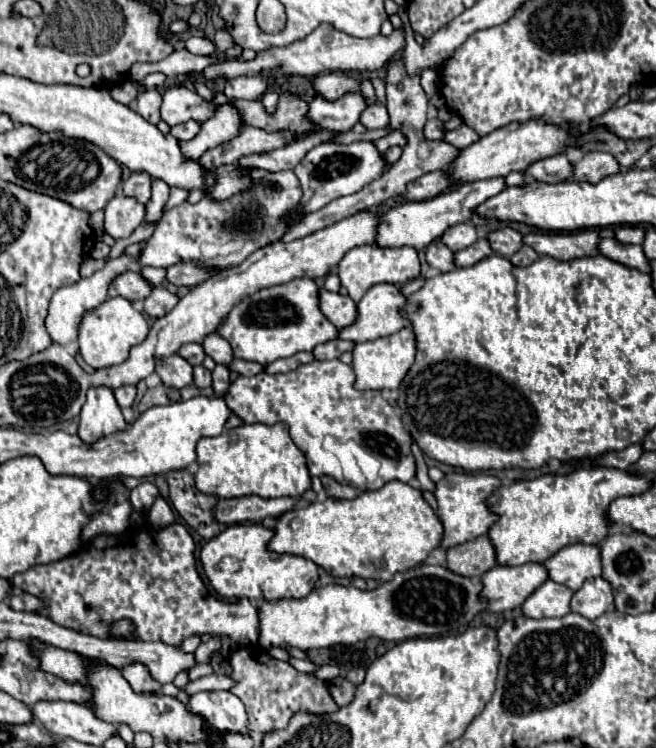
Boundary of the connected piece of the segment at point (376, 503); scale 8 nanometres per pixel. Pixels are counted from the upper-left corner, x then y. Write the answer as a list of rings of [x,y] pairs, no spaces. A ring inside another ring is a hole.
[[[391,481],[379,491],[365,491],[359,497],[345,501],[327,497],[323,503],[315,501],[299,511],[287,511],[279,517],[275,535],[269,541],[269,549],[275,553],[303,555],[323,567],[333,577],[363,577],[363,579],[393,579],[397,571],[409,571],[425,563],[427,555],[441,545],[443,525],[431,505],[423,499],[419,489],[413,489],[407,483]]]

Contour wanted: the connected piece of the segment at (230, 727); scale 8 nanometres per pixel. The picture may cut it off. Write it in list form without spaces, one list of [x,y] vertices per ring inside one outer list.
[[[203,691],[189,699],[191,711],[207,715],[215,731],[247,731],[247,713],[239,697],[229,691]]]

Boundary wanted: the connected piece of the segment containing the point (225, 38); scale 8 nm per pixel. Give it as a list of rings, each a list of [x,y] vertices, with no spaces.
[[[217,29],[217,31],[215,31],[215,47],[217,47],[221,53],[234,45],[236,45],[234,39],[231,39],[231,35],[229,35],[225,29]]]

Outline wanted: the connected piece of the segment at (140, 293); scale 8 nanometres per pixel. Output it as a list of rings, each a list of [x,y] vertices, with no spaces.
[[[127,271],[123,275],[119,275],[119,279],[115,279],[115,283],[111,283],[109,287],[109,297],[125,297],[129,301],[141,301],[151,293],[151,285],[141,277],[141,273],[133,273]]]

